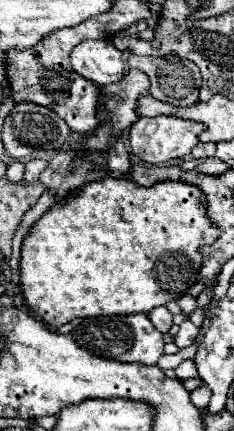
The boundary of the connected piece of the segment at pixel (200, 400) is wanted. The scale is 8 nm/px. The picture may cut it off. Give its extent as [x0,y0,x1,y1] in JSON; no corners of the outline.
[190,385,210,409]

